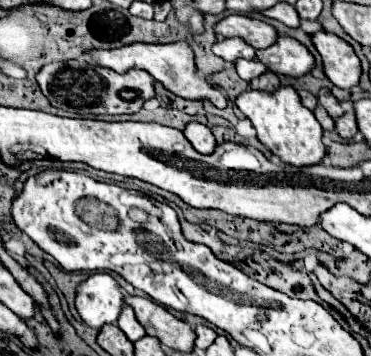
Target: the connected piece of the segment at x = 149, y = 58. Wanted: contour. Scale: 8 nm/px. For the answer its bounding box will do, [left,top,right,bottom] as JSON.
[90,42,228,108]

